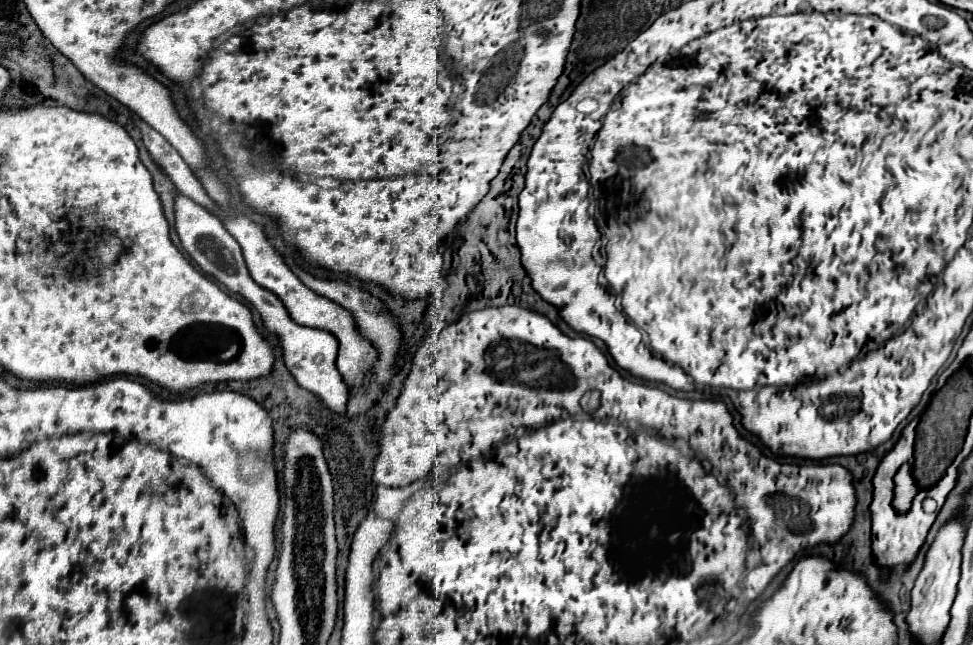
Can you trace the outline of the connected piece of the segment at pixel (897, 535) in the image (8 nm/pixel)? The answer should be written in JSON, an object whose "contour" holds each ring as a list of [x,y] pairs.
{"contour":[[[914,419],[904,431],[902,431],[902,437],[898,439],[898,443],[894,445],[894,449],[890,449],[888,453],[886,453],[886,457],[882,459],[882,463],[880,463],[880,467],[878,467],[878,471],[876,471],[876,475],[874,475],[874,501],[872,501],[872,505],[870,505],[870,511],[872,511],[872,555],[874,555],[874,563],[878,565],[878,567],[882,567],[882,569],[888,569],[888,571],[894,571],[898,565],[904,565],[904,567],[908,567],[914,559],[916,559],[916,555],[918,555],[918,551],[920,551],[920,547],[924,545],[924,541],[926,541],[926,535],[928,535],[928,531],[930,531],[930,527],[932,527],[932,523],[934,523],[934,519],[936,519],[936,515],[938,513],[924,513],[922,511],[922,499],[924,497],[932,497],[932,499],[936,499],[936,503],[944,503],[944,499],[946,499],[946,495],[954,489],[954,485],[956,485],[956,473],[948,473],[948,475],[944,475],[944,479],[940,479],[934,487],[930,487],[930,489],[922,489],[916,497],[914,497],[914,503],[912,503],[912,509],[906,513],[906,515],[898,515],[898,513],[894,513],[894,509],[892,509],[892,477],[896,475],[896,471],[904,465],[904,463],[910,463],[910,461],[914,461],[914,457],[912,457],[912,451],[914,451],[914,429],[916,429],[916,425],[918,425],[918,421]]]}

